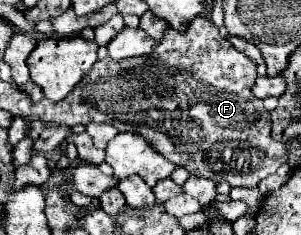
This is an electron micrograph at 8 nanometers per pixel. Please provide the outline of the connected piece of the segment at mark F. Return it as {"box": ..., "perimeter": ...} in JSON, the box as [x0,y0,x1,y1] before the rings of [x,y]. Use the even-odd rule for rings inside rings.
{"box":[35,17,285,187],"perimeter":[[[195,17],[187,31],[179,33],[177,29],[167,27],[163,39],[147,57],[137,59],[121,59],[113,61],[105,57],[93,65],[93,69],[83,77],[83,81],[63,99],[63,101],[39,101],[35,103],[35,119],[45,123],[59,125],[89,125],[89,123],[105,123],[109,121],[119,131],[133,131],[147,139],[147,143],[161,151],[175,165],[187,167],[189,173],[197,177],[211,177],[215,183],[229,181],[231,187],[257,187],[261,179],[275,173],[283,161],[285,149],[283,143],[275,143],[269,135],[271,119],[263,107],[263,101],[251,93],[255,85],[257,69],[251,57],[239,53],[227,39],[219,35],[219,29],[207,17]],[[139,93],[147,93],[141,97]],[[239,147],[259,149],[261,155],[245,155]]]}

